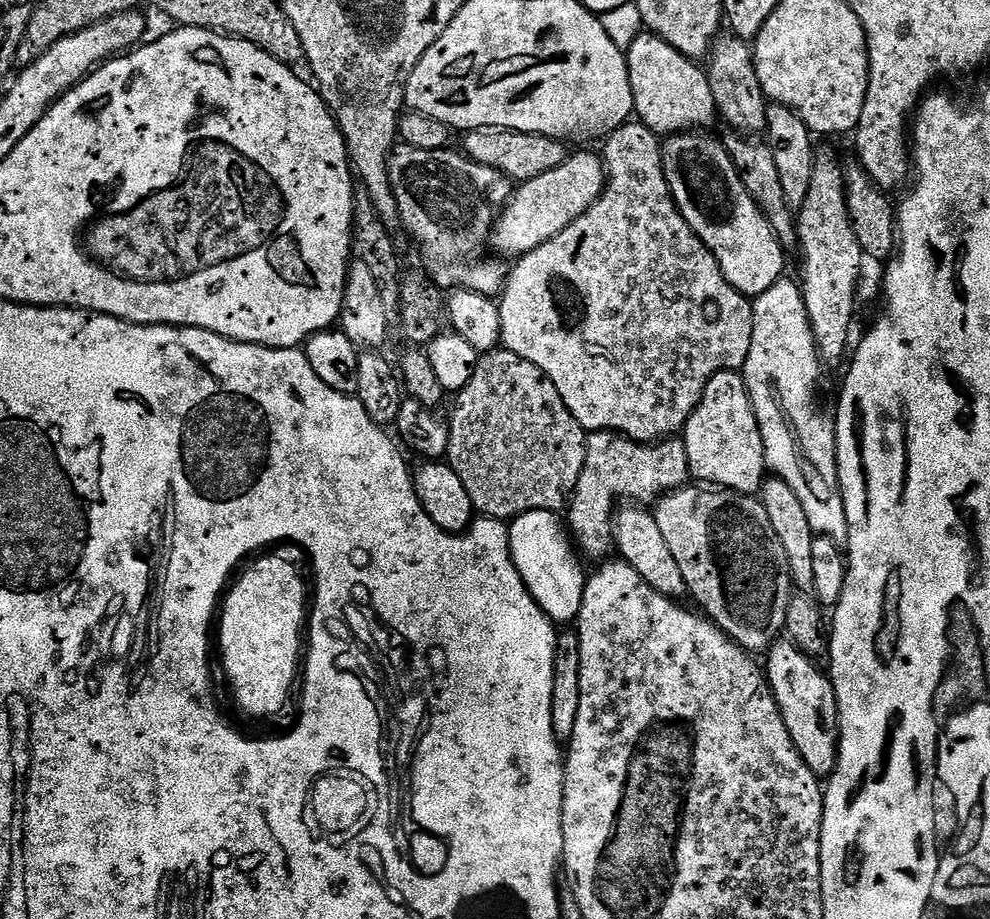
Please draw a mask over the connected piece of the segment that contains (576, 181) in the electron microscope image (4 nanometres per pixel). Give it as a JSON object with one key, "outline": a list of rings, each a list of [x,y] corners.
{"outline":[[[576,152],[569,155],[554,170],[547,174],[538,174],[538,178],[523,181],[508,197],[504,211],[500,213],[490,237],[491,247],[496,247],[505,257],[519,258],[542,246],[547,240],[553,240],[562,230],[566,230],[604,192],[606,173],[604,162],[592,152]]]}

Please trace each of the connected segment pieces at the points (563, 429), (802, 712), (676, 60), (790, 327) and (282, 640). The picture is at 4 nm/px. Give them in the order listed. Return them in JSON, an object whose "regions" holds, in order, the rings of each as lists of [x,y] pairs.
{"regions":[[[[500,346],[481,355],[478,366],[474,366],[474,378],[470,378],[470,382],[458,393],[455,400],[456,409],[453,410],[452,416],[450,415],[446,463],[452,467],[454,474],[458,474],[458,478],[462,478],[462,486],[466,486],[466,494],[470,494],[473,509],[481,517],[505,522],[534,510],[563,513],[578,486],[578,478],[582,474],[582,466],[586,462],[586,442],[589,433],[585,432],[583,426],[576,421],[574,414],[570,414],[566,402],[562,402],[562,394],[558,394],[558,386],[554,386],[554,382],[550,382],[550,378],[546,378],[546,374],[542,374],[542,370],[538,370],[538,366],[534,366],[534,362],[526,362],[526,358],[518,358],[518,354]]],[[[787,638],[777,640],[767,653],[766,659],[768,686],[776,697],[776,705],[786,722],[786,730],[790,730],[790,738],[798,754],[802,754],[802,762],[810,766],[814,775],[821,778],[831,777],[840,757],[840,715],[831,679],[825,673],[823,676],[820,673],[823,671],[810,658],[802,655]]],[[[645,30],[626,50],[630,90],[634,94],[635,115],[639,123],[661,138],[677,132],[711,129],[718,113],[714,94],[710,94],[708,73],[697,61],[686,58],[670,42]]],[[[782,278],[774,286],[770,286],[770,290],[755,297],[752,306],[754,338],[742,369],[744,385],[748,387],[748,397],[758,418],[767,471],[775,479],[784,480],[786,486],[790,486],[790,490],[798,494],[798,502],[802,502],[806,519],[810,521],[816,536],[825,536],[835,544],[844,546],[848,542],[848,523],[836,465],[836,422],[829,413],[827,416],[816,409],[816,383],[820,380],[822,361],[816,350],[810,318],[806,314],[801,285],[788,279]]],[[[264,560],[264,564],[252,562],[242,572],[235,577],[236,585],[234,580],[227,589],[218,612],[218,643],[228,652],[224,674],[227,683],[232,683],[237,706],[246,715],[276,716],[283,710],[292,692],[292,683],[298,680],[296,663],[302,660],[302,629],[306,624],[306,609],[300,604],[300,584],[296,580],[296,572],[292,572],[288,564],[280,564],[280,560]]]]}

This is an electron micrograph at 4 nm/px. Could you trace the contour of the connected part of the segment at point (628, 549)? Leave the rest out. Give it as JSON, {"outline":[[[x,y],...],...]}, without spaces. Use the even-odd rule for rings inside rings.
{"outline":[[[624,506],[615,513],[612,526],[612,539],[619,559],[638,570],[640,577],[658,594],[673,598],[688,596],[688,587],[682,578],[682,570],[678,570],[678,562],[674,562],[674,554],[666,538],[662,538],[662,530],[658,530],[658,522],[655,515],[644,506]],[[682,596],[682,597],[680,597]]]}

